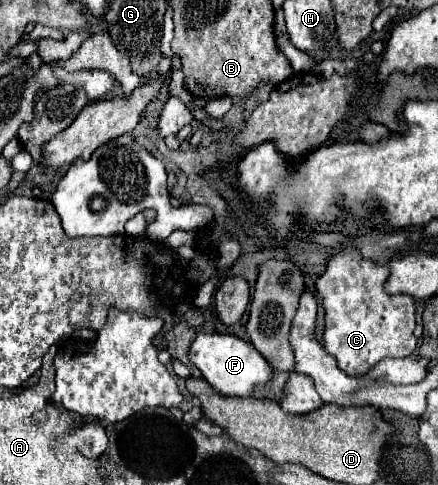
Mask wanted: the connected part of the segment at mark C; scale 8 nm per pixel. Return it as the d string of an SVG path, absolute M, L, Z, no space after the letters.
M344 250L338 256L330 260L326 266L326 272L316 282L316 288L322 296L324 310L326 310L326 330L324 330L324 346L326 350L336 358L338 366L346 374L366 374L370 368L374 368L380 360L392 356L392 358L406 358L416 348L414 338L414 300L410 296L390 296L384 292L384 282L388 278L388 268L380 268L372 264L370 260L364 260L356 250Z

